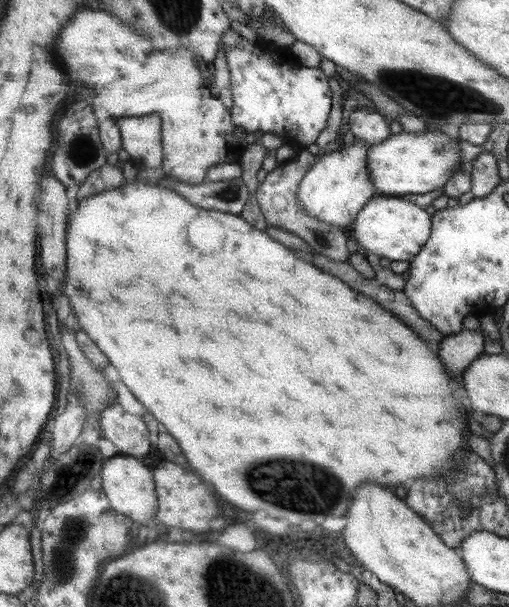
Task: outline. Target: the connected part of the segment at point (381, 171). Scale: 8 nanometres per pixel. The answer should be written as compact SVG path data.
M425 130L421 134L399 132L387 136L383 142L369 146L367 150L367 170L375 186L375 194L427 194L437 188L443 188L447 180L463 170L461 168L461 152L459 142L451 140L443 132Z

